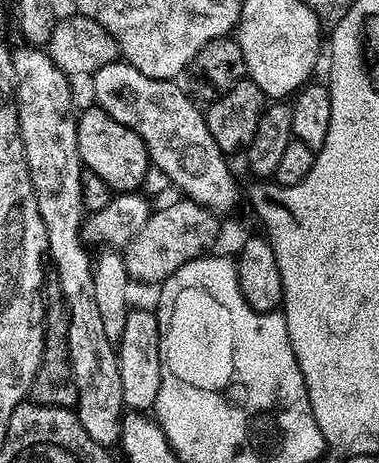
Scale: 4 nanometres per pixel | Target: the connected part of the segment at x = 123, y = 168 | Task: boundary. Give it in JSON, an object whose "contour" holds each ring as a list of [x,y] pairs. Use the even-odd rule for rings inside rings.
{"contour":[[[90,106],[83,113],[78,113],[75,129],[77,130],[77,146],[79,156],[83,159],[86,171],[97,174],[104,180],[112,193],[133,192],[142,189],[143,179],[147,176],[147,168],[151,164],[151,156],[147,153],[147,144],[133,130],[121,126],[121,122],[113,119],[108,112],[98,106]]]}

